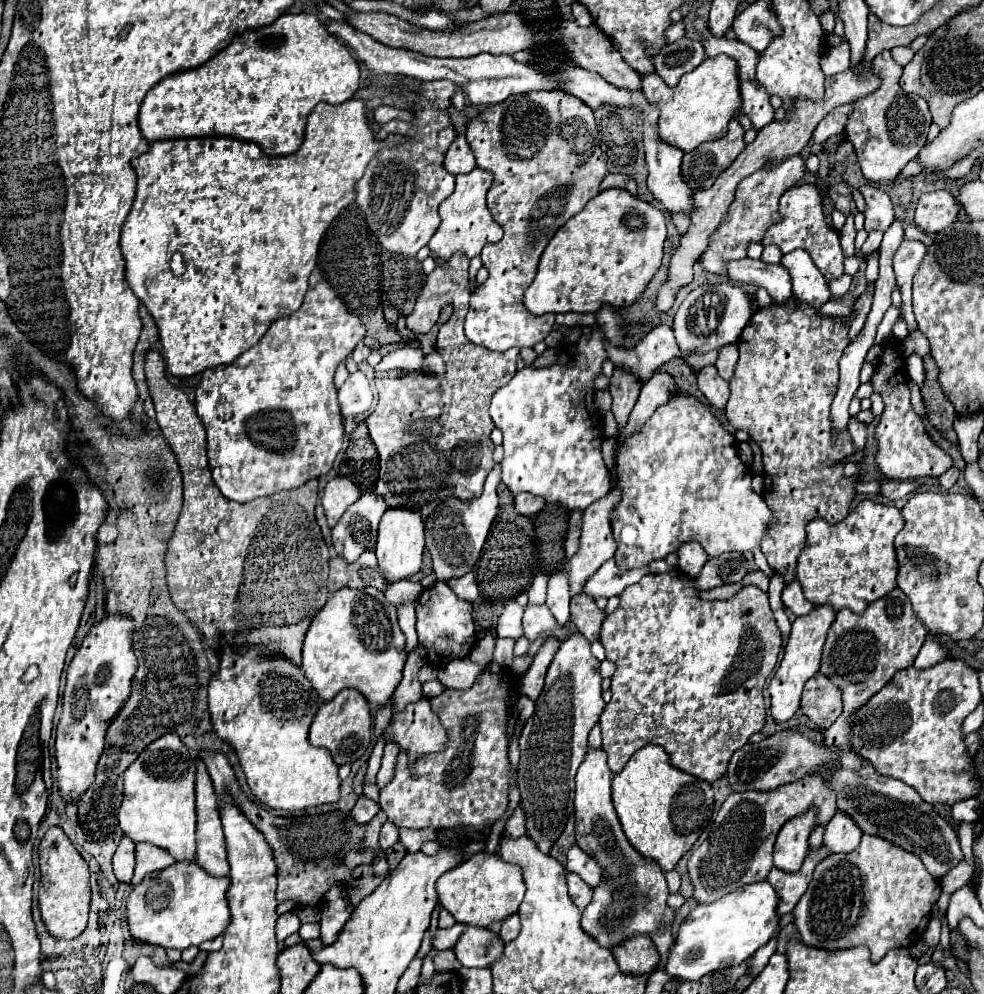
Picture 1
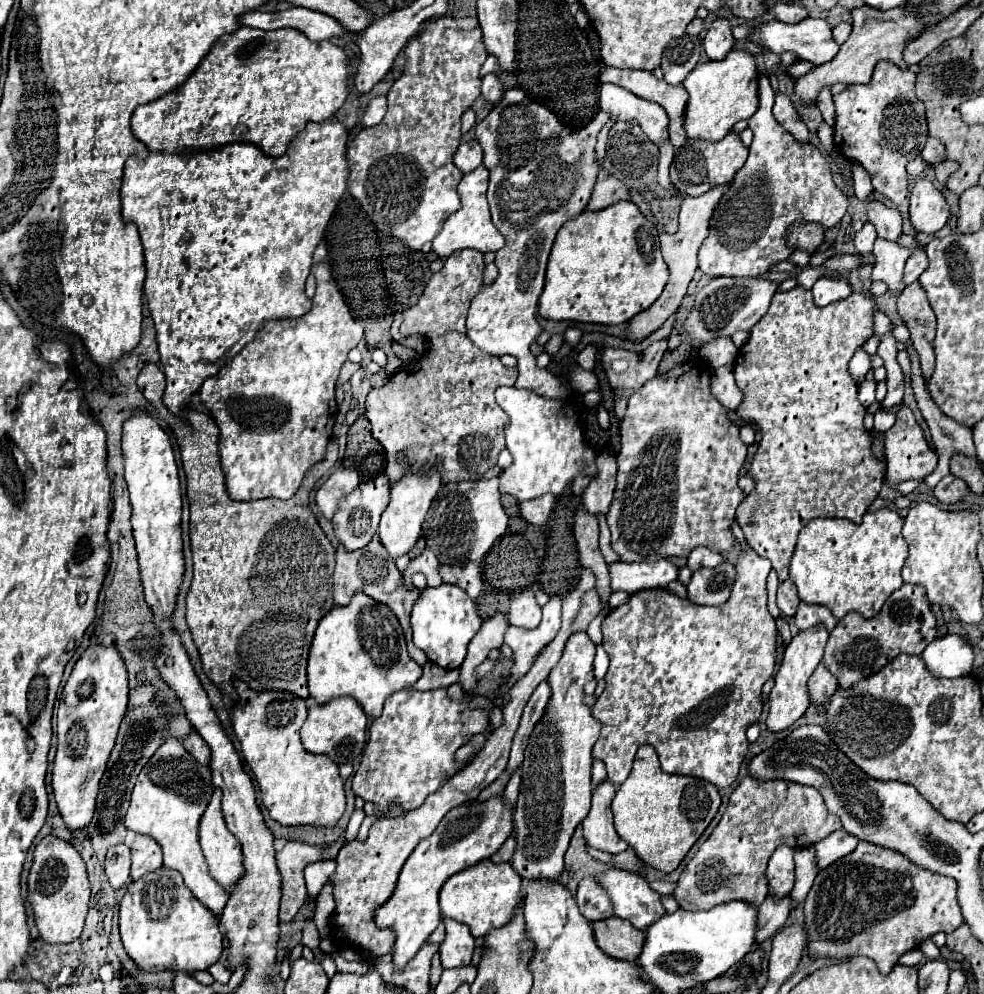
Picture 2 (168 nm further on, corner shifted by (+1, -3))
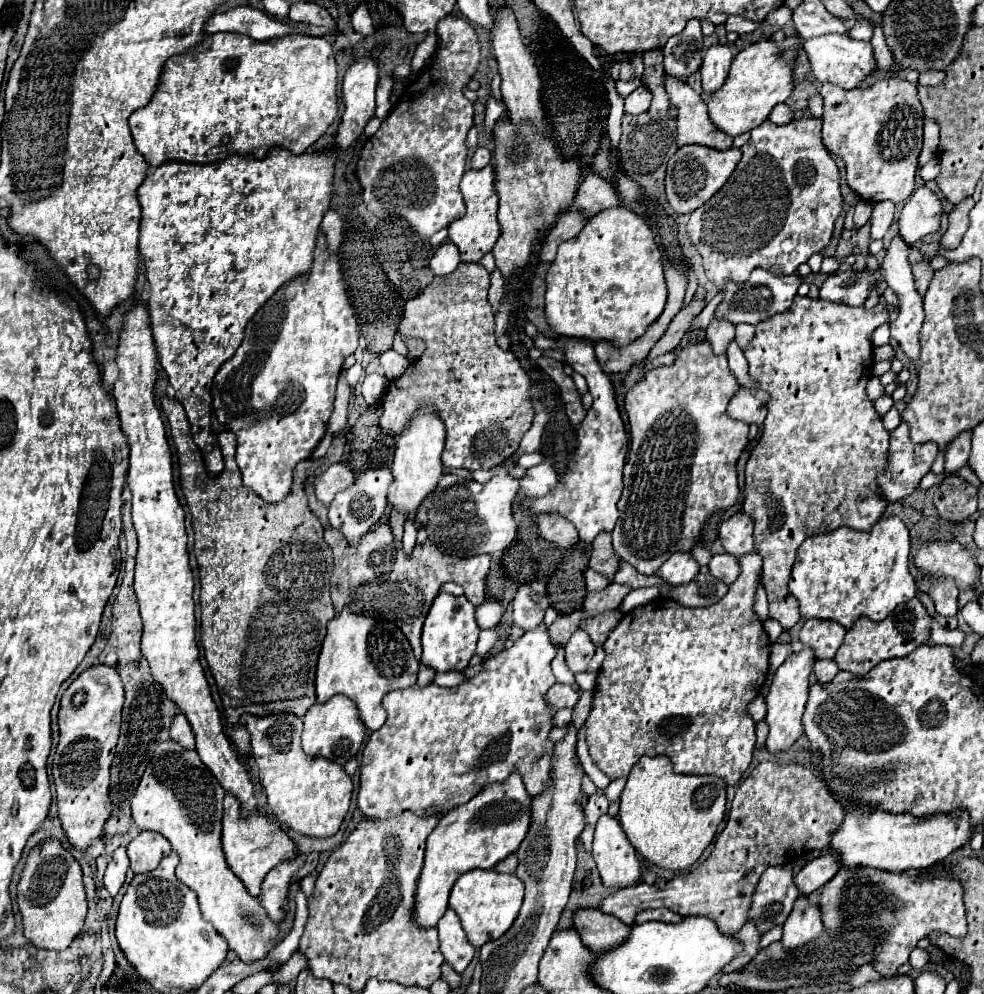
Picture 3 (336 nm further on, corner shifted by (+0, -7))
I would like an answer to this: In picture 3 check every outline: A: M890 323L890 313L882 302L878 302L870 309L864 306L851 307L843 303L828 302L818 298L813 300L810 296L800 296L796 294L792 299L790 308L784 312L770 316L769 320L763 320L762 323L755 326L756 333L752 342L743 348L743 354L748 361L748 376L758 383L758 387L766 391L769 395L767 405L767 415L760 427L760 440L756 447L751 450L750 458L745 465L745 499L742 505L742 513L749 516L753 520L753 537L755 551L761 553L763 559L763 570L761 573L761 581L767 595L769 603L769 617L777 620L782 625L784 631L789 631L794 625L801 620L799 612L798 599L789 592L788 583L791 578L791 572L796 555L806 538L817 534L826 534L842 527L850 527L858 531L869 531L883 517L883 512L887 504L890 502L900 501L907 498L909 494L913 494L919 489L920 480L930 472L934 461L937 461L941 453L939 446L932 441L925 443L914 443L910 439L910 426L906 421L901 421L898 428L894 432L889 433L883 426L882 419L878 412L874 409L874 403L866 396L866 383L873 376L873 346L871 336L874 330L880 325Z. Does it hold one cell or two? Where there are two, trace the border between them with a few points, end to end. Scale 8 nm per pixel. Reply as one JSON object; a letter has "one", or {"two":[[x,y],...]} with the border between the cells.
{"A":{"two":[[890,433],[887,447],[888,467],[878,478],[879,489],[889,502]]}}

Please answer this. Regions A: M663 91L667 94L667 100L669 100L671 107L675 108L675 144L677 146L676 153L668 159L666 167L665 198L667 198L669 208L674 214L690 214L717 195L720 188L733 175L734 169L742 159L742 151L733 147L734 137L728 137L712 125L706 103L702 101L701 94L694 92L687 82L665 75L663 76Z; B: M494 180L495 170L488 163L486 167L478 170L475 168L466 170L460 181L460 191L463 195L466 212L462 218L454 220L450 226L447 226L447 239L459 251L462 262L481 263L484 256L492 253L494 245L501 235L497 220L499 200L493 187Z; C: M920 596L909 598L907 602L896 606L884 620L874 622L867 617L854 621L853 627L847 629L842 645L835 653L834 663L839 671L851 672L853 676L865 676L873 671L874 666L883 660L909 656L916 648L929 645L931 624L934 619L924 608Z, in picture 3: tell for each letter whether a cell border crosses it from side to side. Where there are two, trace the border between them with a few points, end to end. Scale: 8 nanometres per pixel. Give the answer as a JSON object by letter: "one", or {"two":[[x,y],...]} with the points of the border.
{"A":{"two":[[732,147],[716,149],[707,145],[693,143],[677,148]]},"B":"one","C":"one"}

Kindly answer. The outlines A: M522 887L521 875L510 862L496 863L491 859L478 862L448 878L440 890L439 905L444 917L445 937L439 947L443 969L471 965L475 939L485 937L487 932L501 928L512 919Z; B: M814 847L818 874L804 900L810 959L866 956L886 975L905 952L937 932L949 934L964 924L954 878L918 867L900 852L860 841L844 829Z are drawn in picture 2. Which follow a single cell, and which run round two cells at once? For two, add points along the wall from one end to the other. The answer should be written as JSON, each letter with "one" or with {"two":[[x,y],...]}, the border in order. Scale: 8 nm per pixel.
{"A":{"two":[[444,917],[451,917],[463,923],[475,938]]},"B":{"two":[[860,841],[848,854],[818,871]]}}

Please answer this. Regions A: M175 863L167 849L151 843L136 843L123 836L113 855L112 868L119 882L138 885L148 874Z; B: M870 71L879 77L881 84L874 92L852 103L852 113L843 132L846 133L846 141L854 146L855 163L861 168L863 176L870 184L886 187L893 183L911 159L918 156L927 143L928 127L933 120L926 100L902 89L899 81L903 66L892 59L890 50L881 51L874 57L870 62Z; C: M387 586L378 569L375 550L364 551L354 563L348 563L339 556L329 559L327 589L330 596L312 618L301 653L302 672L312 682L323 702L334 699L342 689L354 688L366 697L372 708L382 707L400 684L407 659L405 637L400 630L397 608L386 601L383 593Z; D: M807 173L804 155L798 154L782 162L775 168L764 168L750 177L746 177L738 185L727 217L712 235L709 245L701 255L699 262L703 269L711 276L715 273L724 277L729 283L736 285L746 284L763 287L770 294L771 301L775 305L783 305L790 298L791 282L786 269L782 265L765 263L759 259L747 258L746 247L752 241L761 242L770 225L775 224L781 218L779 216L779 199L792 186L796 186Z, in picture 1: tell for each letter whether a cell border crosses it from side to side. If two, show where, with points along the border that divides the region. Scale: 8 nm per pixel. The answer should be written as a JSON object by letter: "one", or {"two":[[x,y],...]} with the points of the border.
{"A":{"two":[[136,843],[134,863],[131,882]]},"B":"one","C":{"two":[[382,592],[374,586],[355,588],[349,585],[341,589],[338,588],[330,595]]},"D":{"two":[[746,258],[731,259],[724,266],[724,276]]}}

